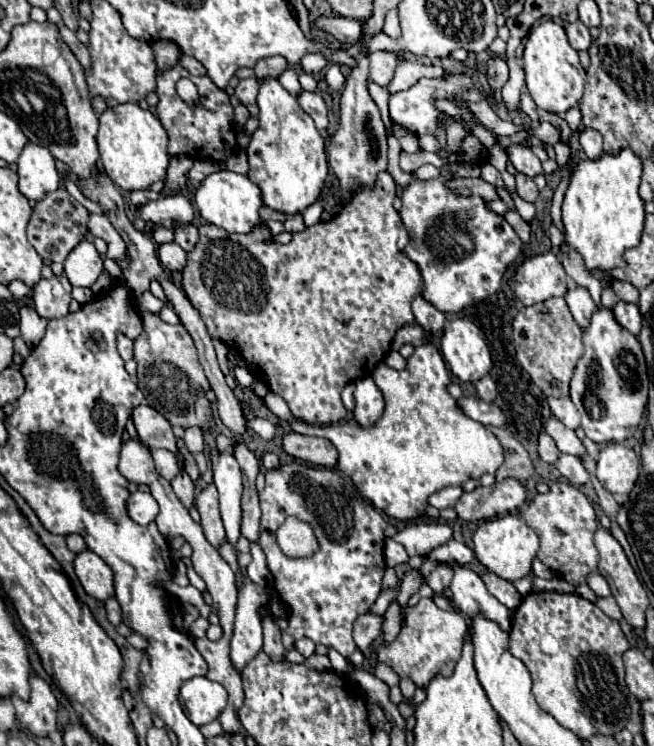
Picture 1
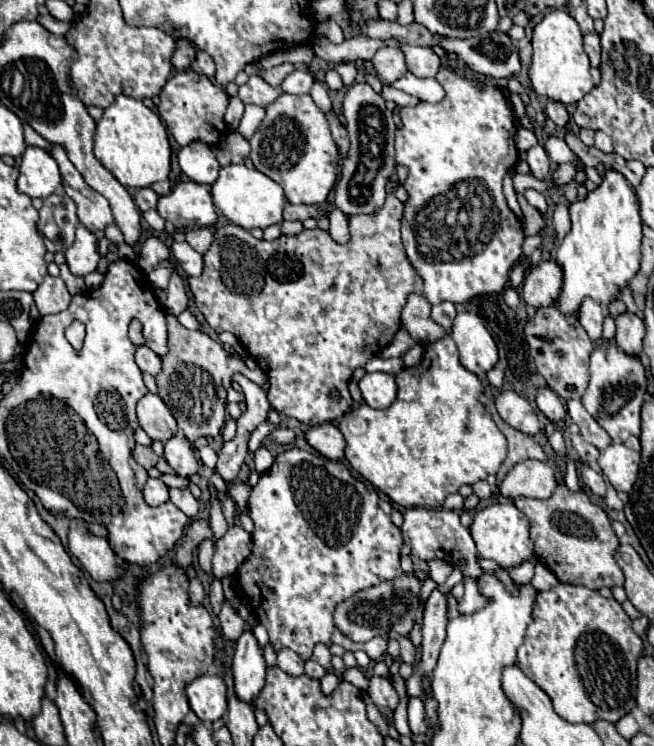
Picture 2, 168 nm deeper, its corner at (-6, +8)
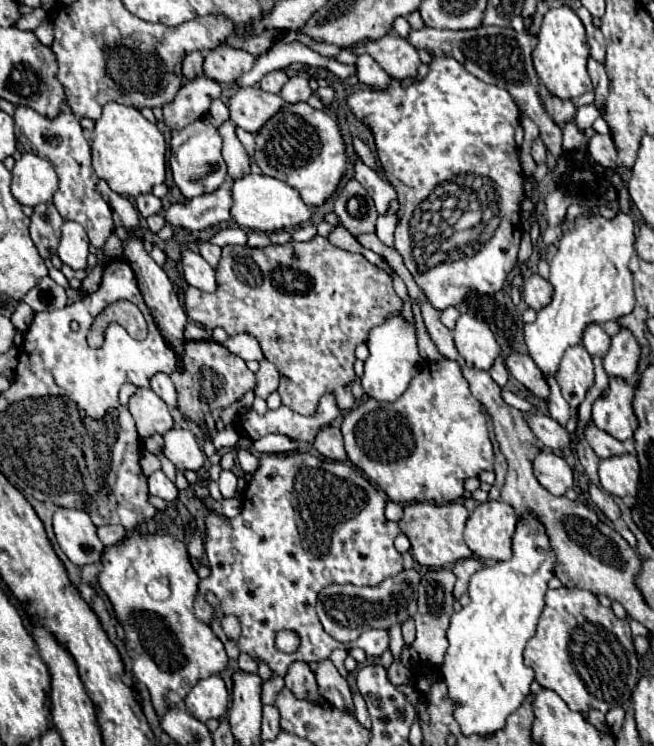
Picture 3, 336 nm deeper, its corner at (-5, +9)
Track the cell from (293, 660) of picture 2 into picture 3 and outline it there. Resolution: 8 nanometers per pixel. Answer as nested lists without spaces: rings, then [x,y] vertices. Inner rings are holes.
[[[293,662],[285,674],[285,688],[295,694],[295,698],[307,698],[309,702],[319,704],[321,696],[317,690],[315,672],[305,662]]]

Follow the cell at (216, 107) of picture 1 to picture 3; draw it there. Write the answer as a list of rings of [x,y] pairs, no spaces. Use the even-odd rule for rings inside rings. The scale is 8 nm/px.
[[[197,76],[195,80],[189,80],[179,90],[175,100],[163,108],[165,124],[171,130],[181,130],[189,122],[205,116],[209,112],[211,102],[217,100],[219,96],[221,96],[221,86],[215,80],[207,76]]]

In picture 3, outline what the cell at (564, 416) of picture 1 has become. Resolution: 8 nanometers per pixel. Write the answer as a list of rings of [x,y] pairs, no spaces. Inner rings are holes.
[[[589,424],[585,430],[585,440],[589,442],[589,446],[593,448],[593,452],[603,460],[603,458],[611,458],[615,454],[627,454],[627,450],[623,448],[623,444],[619,440],[615,440],[613,436],[609,436],[607,432],[599,430],[595,424]]]

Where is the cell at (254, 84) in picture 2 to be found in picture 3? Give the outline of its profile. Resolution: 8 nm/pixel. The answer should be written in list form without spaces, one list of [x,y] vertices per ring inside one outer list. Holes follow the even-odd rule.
[[[241,88],[229,102],[231,122],[245,132],[259,134],[263,124],[283,108],[283,100],[277,94],[263,92],[261,88]]]

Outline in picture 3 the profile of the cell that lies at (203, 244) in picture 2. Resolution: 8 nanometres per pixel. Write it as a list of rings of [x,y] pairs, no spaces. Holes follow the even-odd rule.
[[[205,242],[205,244],[199,244],[199,252],[201,252],[201,256],[203,256],[213,268],[217,268],[219,258],[221,258],[221,248],[219,248],[219,246],[213,246],[213,244]]]

